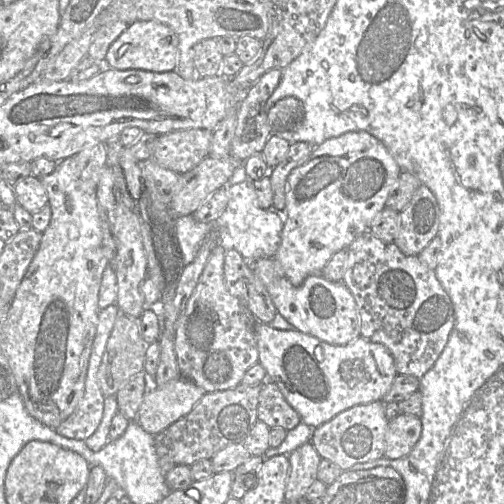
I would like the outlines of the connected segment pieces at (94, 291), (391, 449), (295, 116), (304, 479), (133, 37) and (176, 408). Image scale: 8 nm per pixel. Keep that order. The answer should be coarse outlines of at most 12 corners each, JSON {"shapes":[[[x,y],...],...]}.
{"shapes":[[[76,158],[40,177],[51,219],[3,351],[27,412],[81,400],[116,254]],[[419,417],[388,422],[384,457],[405,457],[419,441]],[[291,96],[267,111],[272,134],[296,127],[304,109]],[[308,442],[287,455],[286,503],[305,497],[320,455]],[[136,21],[110,45],[104,67],[176,71],[178,37]],[[179,377],[148,390],[136,421],[156,436],[206,392]]]}

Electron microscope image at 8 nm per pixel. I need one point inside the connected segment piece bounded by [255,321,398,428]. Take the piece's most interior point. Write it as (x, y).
(319, 380)

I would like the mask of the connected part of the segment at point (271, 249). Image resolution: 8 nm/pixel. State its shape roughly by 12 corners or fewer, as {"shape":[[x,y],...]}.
{"shape":[[244,163],[214,223],[249,263],[275,257],[283,215],[259,207]]}

